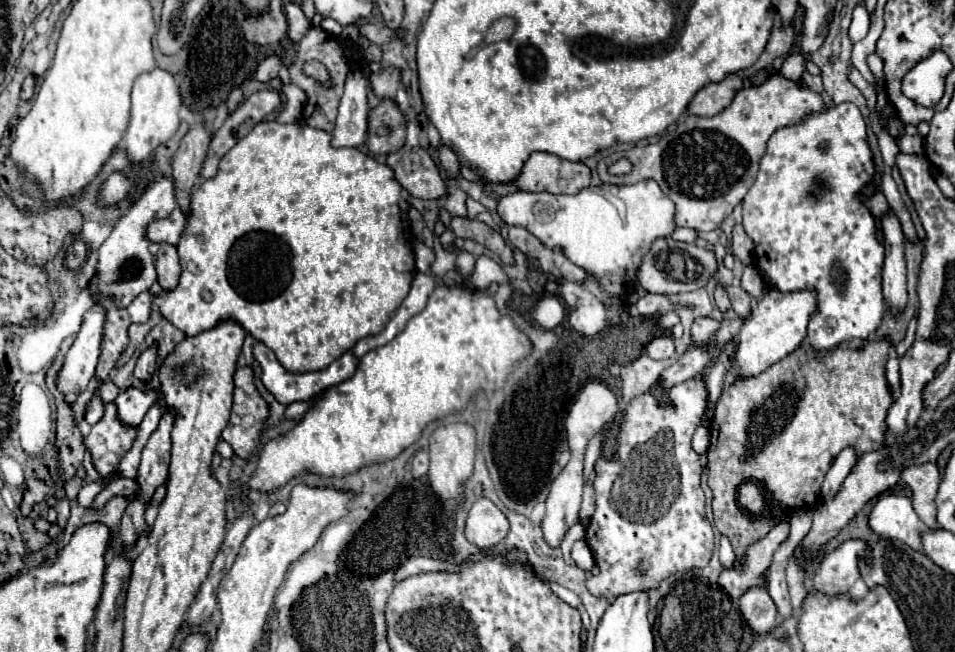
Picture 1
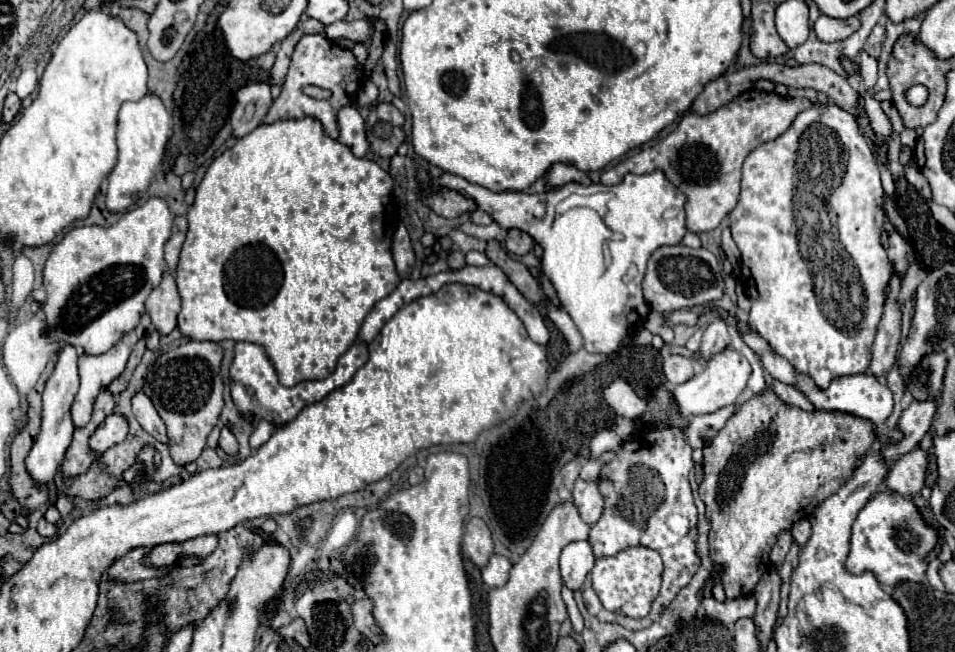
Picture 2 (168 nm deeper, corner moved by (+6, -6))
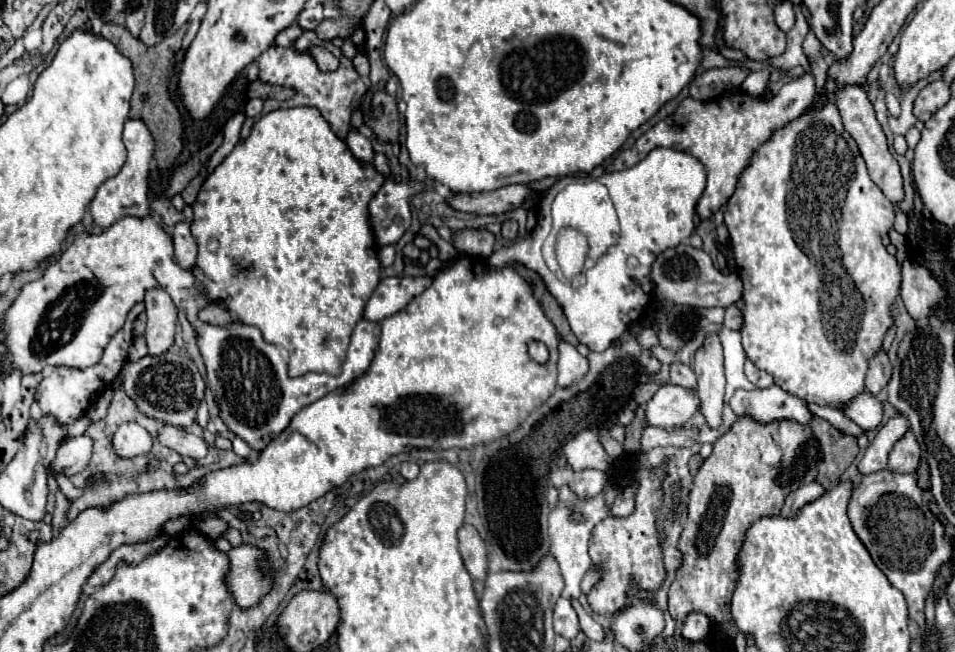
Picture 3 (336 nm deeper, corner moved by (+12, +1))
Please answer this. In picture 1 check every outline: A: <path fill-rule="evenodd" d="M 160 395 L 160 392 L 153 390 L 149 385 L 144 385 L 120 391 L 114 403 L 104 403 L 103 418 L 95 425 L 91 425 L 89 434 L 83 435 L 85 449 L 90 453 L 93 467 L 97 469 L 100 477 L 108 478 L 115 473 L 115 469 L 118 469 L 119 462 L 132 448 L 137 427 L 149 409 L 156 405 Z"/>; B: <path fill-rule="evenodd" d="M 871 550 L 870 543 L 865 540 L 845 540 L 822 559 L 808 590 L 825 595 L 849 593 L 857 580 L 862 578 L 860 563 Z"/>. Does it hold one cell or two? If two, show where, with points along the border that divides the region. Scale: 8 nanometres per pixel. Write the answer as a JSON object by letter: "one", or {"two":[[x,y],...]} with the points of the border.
{"A":{"two":[[114,402],[117,418],[124,425],[136,428]]},"B":"one"}

